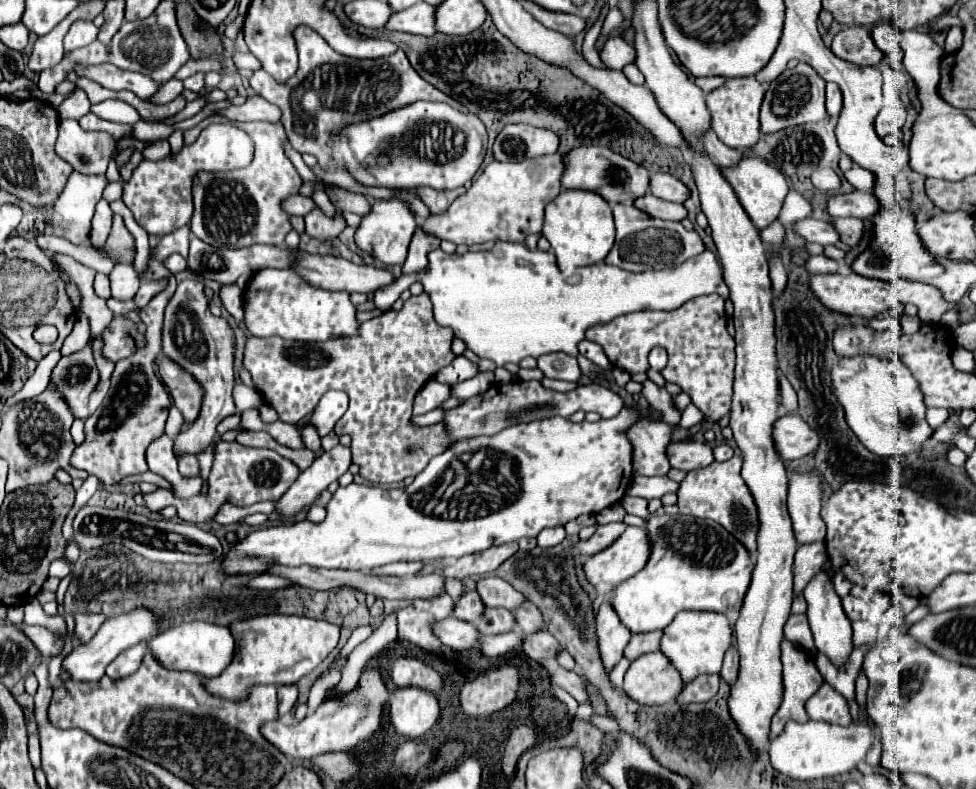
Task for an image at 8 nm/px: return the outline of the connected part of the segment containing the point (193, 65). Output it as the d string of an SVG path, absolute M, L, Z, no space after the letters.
M200 58L189 59L189 62L175 74L175 78L179 80L185 80L187 76L193 76L197 72L210 72L215 71L220 73L223 70L223 64L219 60L213 60L213 58Z

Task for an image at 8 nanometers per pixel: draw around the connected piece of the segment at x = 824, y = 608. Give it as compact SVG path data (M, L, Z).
M817 572L809 580L809 584L805 586L803 596L807 600L807 618L809 618L809 626L811 626L811 632L813 632L817 650L823 652L823 654L827 654L833 664L843 666L847 662L851 650L853 650L853 642L851 642L851 620L843 612L841 598L837 596L829 574L827 572Z

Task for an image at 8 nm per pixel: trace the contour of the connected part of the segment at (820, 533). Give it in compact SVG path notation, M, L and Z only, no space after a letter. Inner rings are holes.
M797 472L789 478L789 516L799 544L825 540L825 522L821 518L823 478L813 472Z

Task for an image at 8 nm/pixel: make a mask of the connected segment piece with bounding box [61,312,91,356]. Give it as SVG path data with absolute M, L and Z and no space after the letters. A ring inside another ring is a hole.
M79 312L73 332L71 332L71 334L65 338L65 342L63 342L61 356L69 356L69 354L73 354L73 352L77 352L77 350L83 350L85 344L89 342L89 336L91 336L89 320L83 316L83 312Z

